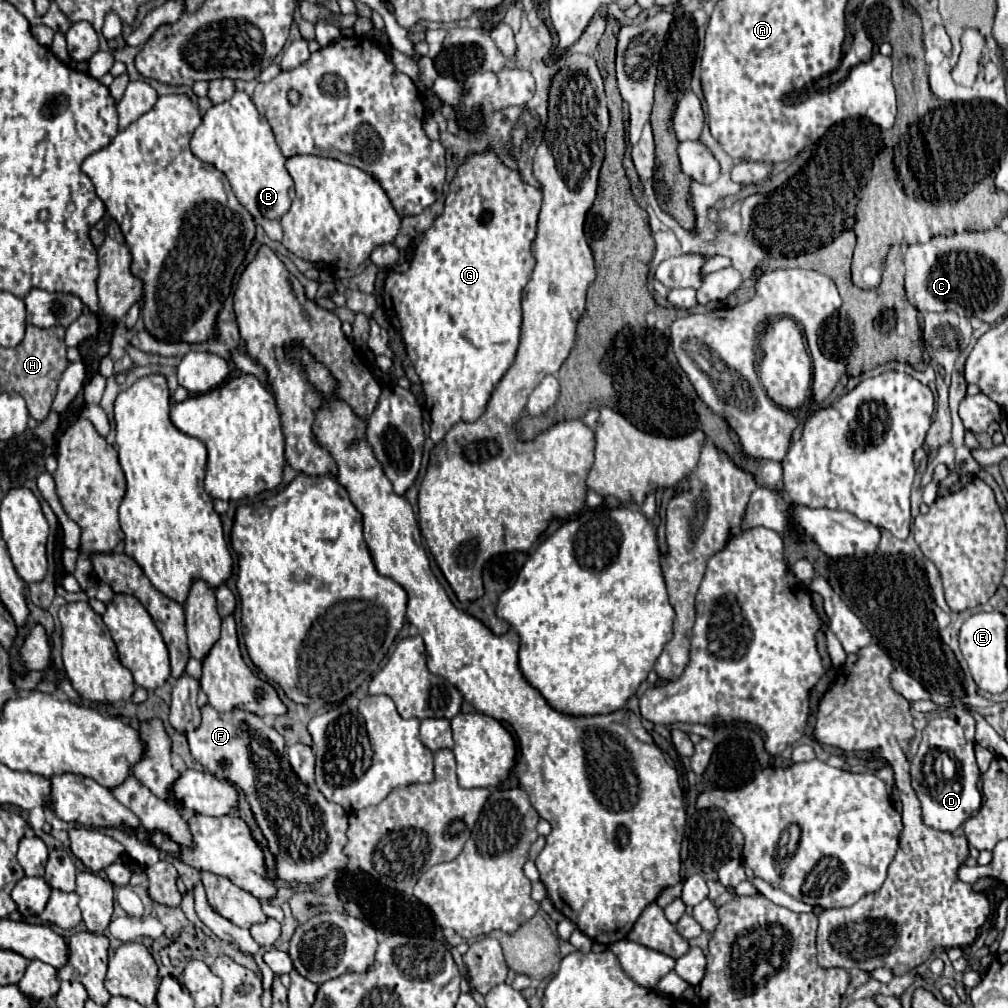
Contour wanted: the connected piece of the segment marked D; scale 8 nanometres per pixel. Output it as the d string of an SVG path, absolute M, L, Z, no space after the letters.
M938 716L930 720L922 732L920 748L910 764L912 788L922 804L922 820L926 826L944 832L956 832L966 818L980 808L980 770L974 758L974 744L964 738L964 730L956 718Z

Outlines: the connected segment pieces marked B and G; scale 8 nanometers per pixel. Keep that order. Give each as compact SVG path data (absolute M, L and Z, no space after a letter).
M236 92L228 102L212 106L196 128L190 148L202 162L216 166L228 178L238 202L254 216L280 220L294 196L294 182L286 170L286 158L276 144L268 120L256 110L246 92Z
M488 148L486 152L474 152L468 154L466 162L458 168L454 180L450 182L450 192L446 196L446 206L444 212L434 220L432 228L428 228L420 242L414 248L414 256L410 260L410 266L404 274L390 274L386 278L386 294L392 302L392 310L394 318L392 324L396 326L396 330L402 334L408 358L412 360L420 380L422 380L422 388L424 388L425 402L422 409L422 418L430 425L429 437L434 442L440 442L446 432L456 424L456 422L474 422L486 408L486 402L494 390L494 386L498 384L498 380L504 376L504 372L510 368L510 364L514 362L516 356L516 348L518 348L518 338L520 338L520 322L522 322L522 308L520 308L520 300L522 300L522 290L528 284L532 270L536 266L536 260L532 256L532 242L536 238L536 222L538 222L538 212L540 212L540 204L542 204L542 190L530 184L524 184L522 176L518 170L508 168L496 154L494 148Z

